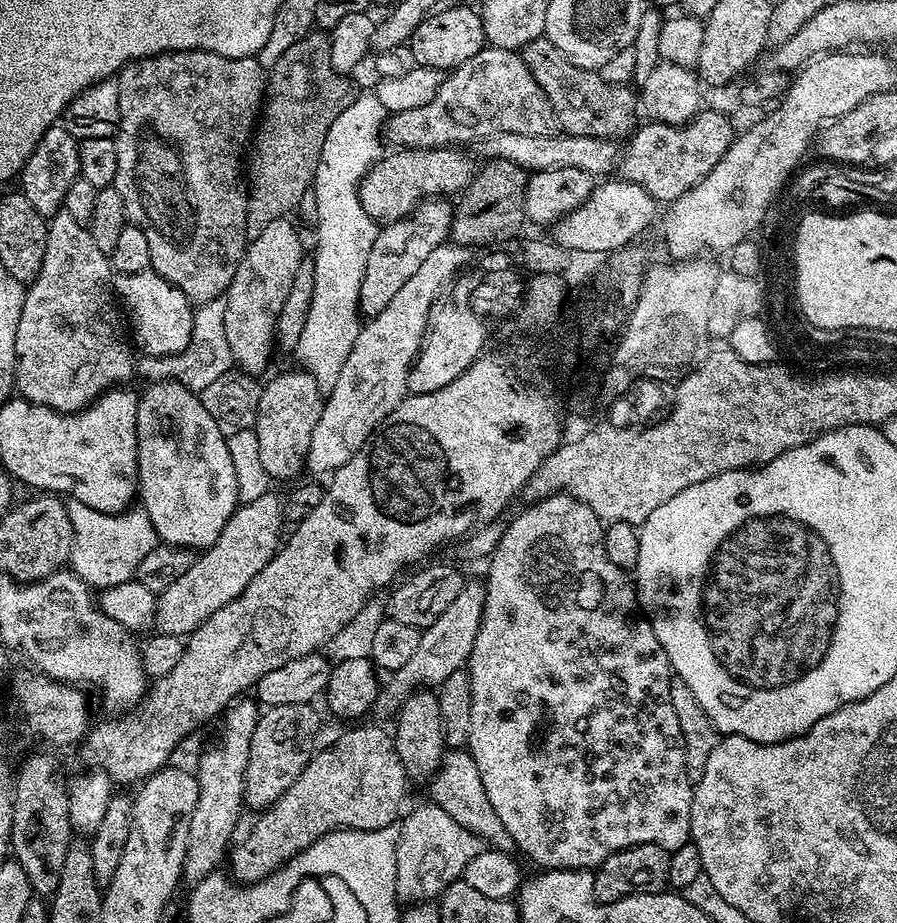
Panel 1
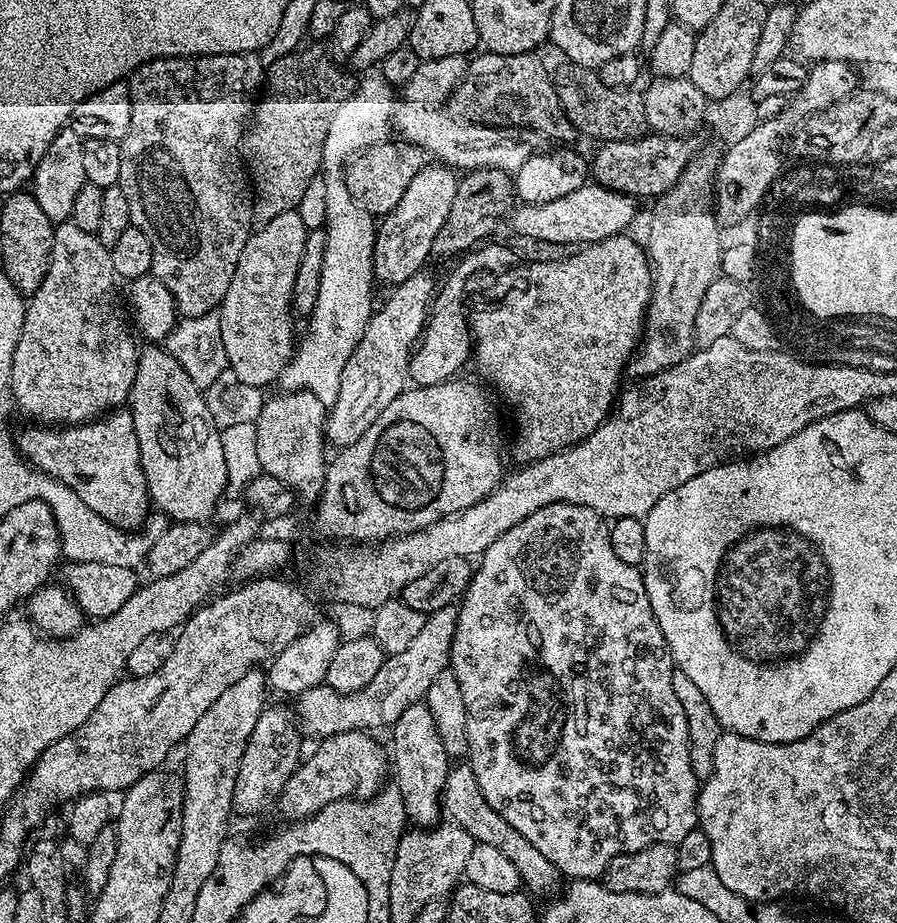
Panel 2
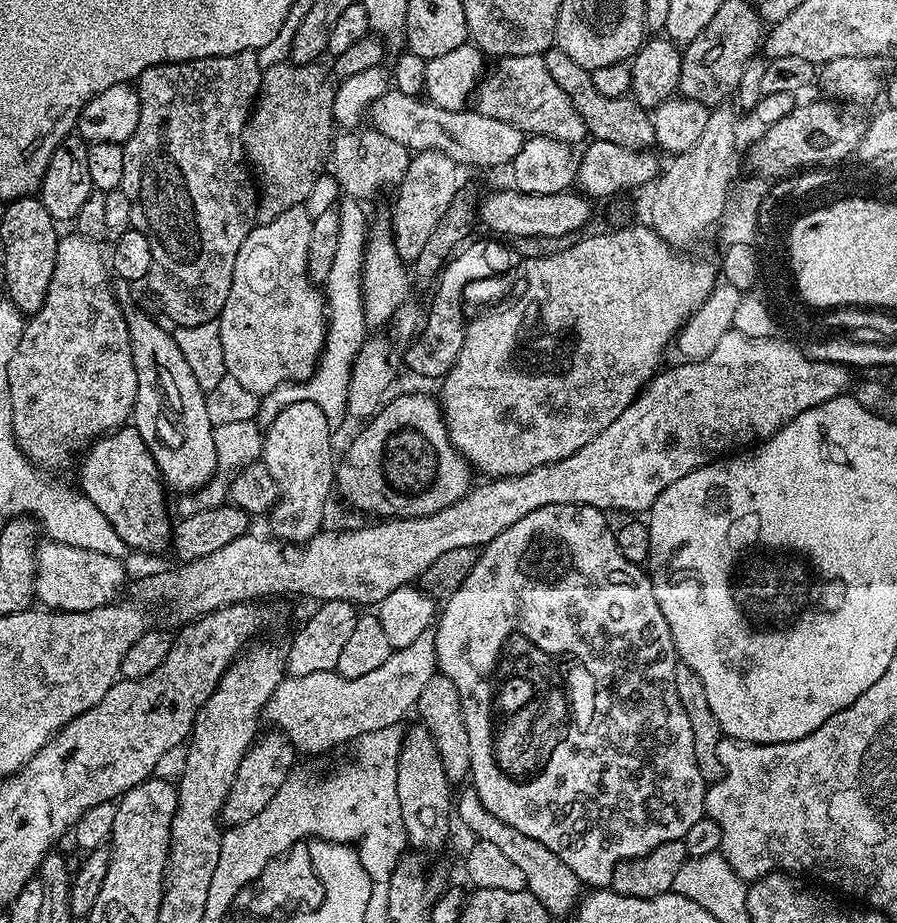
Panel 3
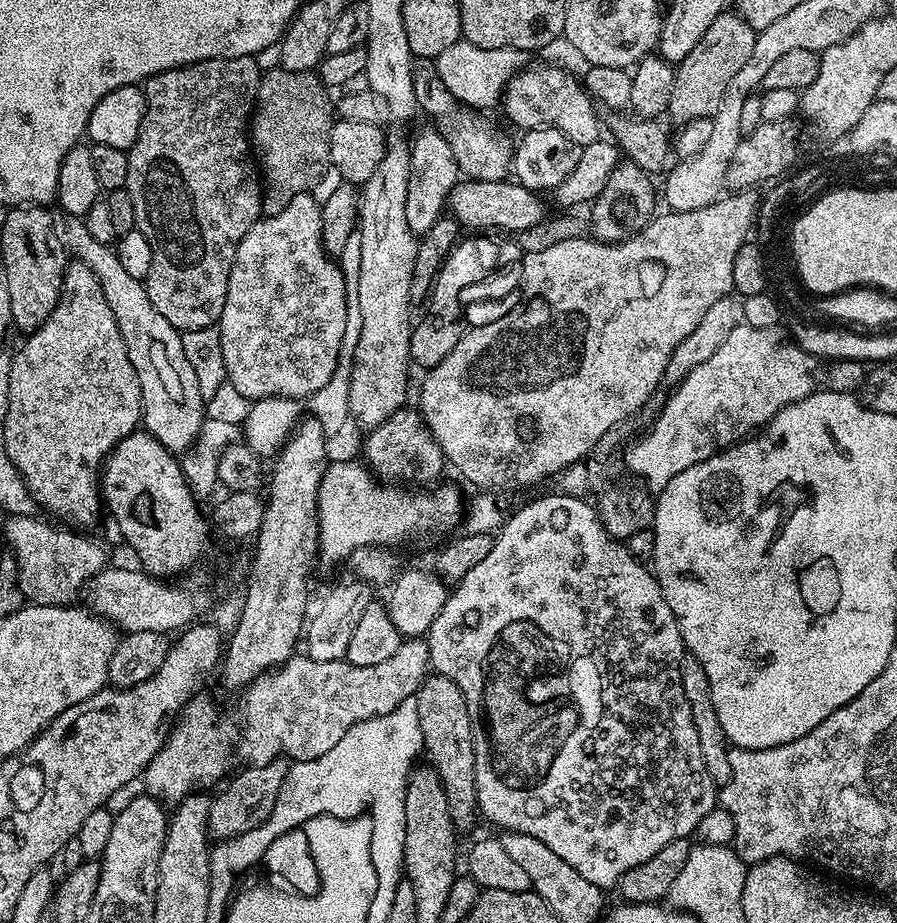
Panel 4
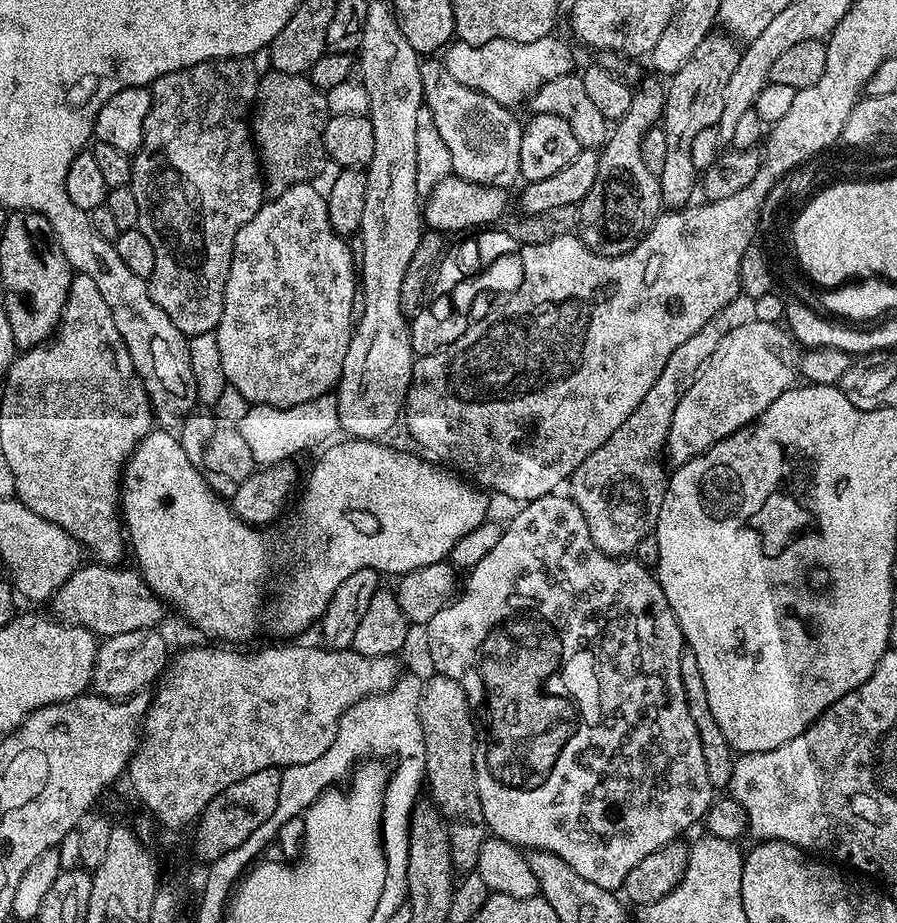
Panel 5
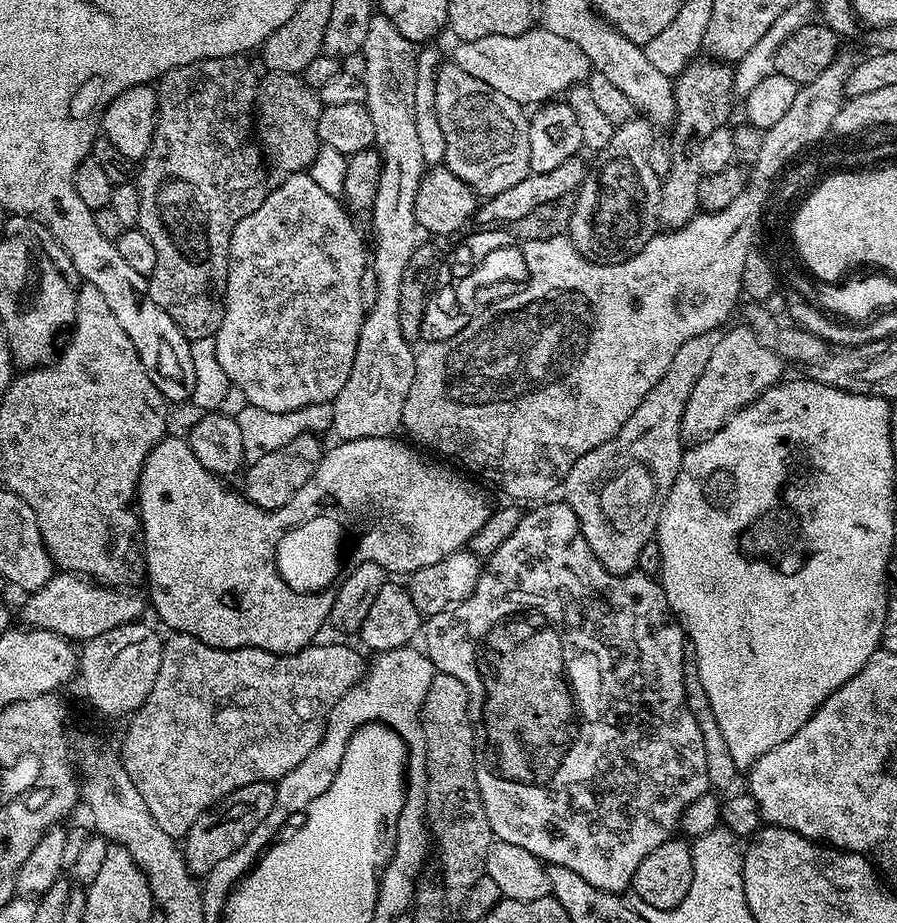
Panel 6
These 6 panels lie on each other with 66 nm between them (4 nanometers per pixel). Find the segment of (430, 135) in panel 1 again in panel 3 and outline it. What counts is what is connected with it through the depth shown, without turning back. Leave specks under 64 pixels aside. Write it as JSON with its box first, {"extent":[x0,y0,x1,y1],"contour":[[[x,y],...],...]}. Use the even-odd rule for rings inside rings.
{"extent":[474,55,589,146],"contour":[[[543,55],[505,56],[497,64],[500,65],[481,79],[474,96],[475,107],[483,116],[498,118],[498,122],[510,122],[510,126],[526,134],[549,136],[573,146],[583,145],[589,139],[582,114],[566,90],[562,90],[562,86],[550,76],[550,70],[546,70]]]}

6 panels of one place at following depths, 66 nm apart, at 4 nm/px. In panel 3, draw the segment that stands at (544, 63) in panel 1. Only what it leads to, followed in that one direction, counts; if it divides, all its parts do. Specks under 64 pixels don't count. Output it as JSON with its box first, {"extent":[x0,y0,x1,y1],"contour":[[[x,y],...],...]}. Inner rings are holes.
{"extent":[543,47,655,152],"contour":[[[551,47],[543,53],[546,62],[546,70],[550,70],[550,76],[566,90],[566,94],[588,126],[589,137],[614,142],[614,146],[626,146],[626,150],[643,152],[651,149],[655,145],[654,122],[652,121],[649,109],[643,108],[637,100],[628,96],[618,98],[606,98],[594,86],[592,73],[589,69],[578,66],[574,58],[570,58],[558,47]]]}

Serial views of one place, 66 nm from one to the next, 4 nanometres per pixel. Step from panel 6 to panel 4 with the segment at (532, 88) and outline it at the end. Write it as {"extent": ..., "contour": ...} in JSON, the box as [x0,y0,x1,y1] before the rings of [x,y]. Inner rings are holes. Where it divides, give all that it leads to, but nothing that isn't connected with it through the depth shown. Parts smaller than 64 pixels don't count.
{"extent":[435,38,526,110],"contour":[[[462,38],[457,44],[450,46],[450,50],[442,50],[442,54],[436,57],[435,62],[436,76],[446,86],[446,90],[450,90],[450,94],[455,100],[468,105],[469,108],[488,110],[484,108],[492,108],[495,104],[497,107],[501,103],[504,88],[510,82],[510,78],[525,67],[526,54],[517,48],[483,48],[482,46],[474,46],[469,40]]]}

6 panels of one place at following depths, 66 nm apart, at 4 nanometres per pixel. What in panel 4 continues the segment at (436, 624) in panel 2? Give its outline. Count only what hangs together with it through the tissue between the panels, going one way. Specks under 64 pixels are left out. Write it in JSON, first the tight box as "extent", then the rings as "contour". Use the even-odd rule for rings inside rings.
{"extent":[142,638,429,806],"contour":[[[424,638],[405,639],[398,646],[398,650],[394,650],[394,654],[390,654],[390,658],[386,658],[374,666],[354,666],[348,663],[347,659],[335,660],[334,662],[318,662],[317,660],[309,658],[306,654],[293,654],[293,656],[291,656],[286,663],[281,664],[280,667],[273,668],[271,672],[263,672],[259,678],[248,683],[243,691],[239,693],[239,696],[241,695],[240,701],[238,701],[229,712],[219,712],[219,710],[216,709],[215,702],[207,700],[203,694],[193,696],[192,699],[180,709],[178,715],[175,717],[170,731],[164,737],[163,746],[158,750],[158,754],[154,754],[154,758],[145,766],[142,773],[142,781],[144,780],[143,791],[165,806],[175,806],[180,804],[188,796],[199,793],[201,790],[208,790],[204,788],[210,787],[211,784],[217,783],[216,785],[219,785],[237,765],[251,766],[253,764],[269,764],[271,760],[281,758],[287,758],[292,762],[322,758],[330,750],[334,750],[334,746],[338,746],[338,742],[342,742],[342,738],[346,738],[348,733],[355,728],[356,724],[367,722],[376,716],[391,716],[397,711],[398,708],[396,707],[398,707],[403,700],[411,701],[413,697],[415,697],[416,692],[420,689],[420,684],[424,681],[425,676],[429,675],[429,672],[428,642],[427,639]]]}

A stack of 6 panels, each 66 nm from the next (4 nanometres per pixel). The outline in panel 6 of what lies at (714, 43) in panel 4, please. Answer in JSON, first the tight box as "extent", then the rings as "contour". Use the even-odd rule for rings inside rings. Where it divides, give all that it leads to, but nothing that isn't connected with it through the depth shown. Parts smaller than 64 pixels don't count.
{"extent":[658,58,733,230],"contour":[[[700,58],[689,64],[685,72],[675,77],[676,85],[676,118],[671,125],[672,162],[670,174],[660,181],[660,197],[658,198],[658,224],[661,229],[675,230],[686,226],[701,211],[698,202],[698,182],[702,182],[702,158],[700,147],[702,142],[714,130],[725,127],[732,116],[733,69],[727,63],[711,58]]]}

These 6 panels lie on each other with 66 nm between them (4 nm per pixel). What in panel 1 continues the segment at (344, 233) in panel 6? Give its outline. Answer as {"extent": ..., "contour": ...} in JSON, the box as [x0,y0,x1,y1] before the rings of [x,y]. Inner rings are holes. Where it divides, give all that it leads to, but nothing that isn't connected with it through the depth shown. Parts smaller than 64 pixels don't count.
{"extent":[222,218,306,378],"contour":[[[285,218],[270,222],[262,234],[249,239],[238,270],[234,270],[234,278],[222,297],[226,302],[226,342],[230,342],[235,367],[255,378],[268,368],[268,359],[276,344],[276,323],[286,294],[290,294],[298,266],[306,259],[304,244],[290,221]]]}

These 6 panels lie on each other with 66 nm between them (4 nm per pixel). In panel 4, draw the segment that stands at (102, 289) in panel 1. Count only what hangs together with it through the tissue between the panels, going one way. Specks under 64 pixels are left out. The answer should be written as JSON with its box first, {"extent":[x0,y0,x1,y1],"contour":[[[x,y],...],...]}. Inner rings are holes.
{"extent":[2,262,144,526],"contour":[[[79,262],[69,263],[68,267],[64,269],[64,281],[60,287],[60,297],[54,306],[54,310],[50,314],[50,318],[46,318],[46,322],[42,322],[42,326],[38,326],[35,332],[31,333],[25,340],[28,341],[26,341],[17,352],[14,352],[14,355],[12,356],[12,365],[10,366],[10,398],[8,399],[8,409],[6,410],[6,422],[2,426],[2,439],[6,442],[6,454],[10,454],[10,462],[14,462],[18,474],[22,474],[22,478],[28,487],[28,493],[36,499],[36,503],[41,509],[45,508],[46,511],[53,512],[54,515],[61,516],[64,520],[69,520],[69,522],[64,522],[67,522],[72,526],[80,526],[76,524],[92,524],[99,518],[100,512],[102,516],[102,489],[100,486],[100,477],[102,475],[104,461],[107,460],[108,456],[112,453],[112,448],[118,446],[118,442],[122,442],[122,438],[126,438],[141,427],[144,407],[142,406],[142,390],[140,389],[140,383],[138,382],[138,374],[130,362],[130,354],[126,354],[126,342],[122,342],[122,334],[118,330],[118,322],[114,322],[114,313],[110,310],[110,305],[106,303],[106,297],[102,294],[102,286],[98,286],[98,278],[94,278],[94,270],[90,270],[90,266],[86,266]]]}

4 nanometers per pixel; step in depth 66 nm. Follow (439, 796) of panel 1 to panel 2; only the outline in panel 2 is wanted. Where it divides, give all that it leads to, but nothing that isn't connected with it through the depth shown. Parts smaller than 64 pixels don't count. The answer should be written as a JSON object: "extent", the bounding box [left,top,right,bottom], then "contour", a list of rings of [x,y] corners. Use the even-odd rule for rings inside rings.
{"extent":[442,762,562,897],"contour":[[[467,762],[457,764],[460,764],[457,768],[456,765],[449,767],[442,797],[442,808],[447,819],[462,826],[462,830],[469,832],[478,844],[495,846],[497,850],[502,850],[502,854],[506,854],[506,858],[514,862],[521,885],[533,897],[548,895],[551,897],[559,893],[562,888],[562,877],[558,866],[554,866],[554,862],[550,862],[550,858],[540,853],[527,838],[522,838],[522,834],[518,834],[518,830],[514,830],[514,826],[510,826],[510,822],[506,822],[506,818],[502,818],[502,814],[498,814],[498,810],[494,810],[490,802],[486,802],[486,794],[482,794],[482,786],[478,786],[478,778],[474,778],[471,764]]]}

